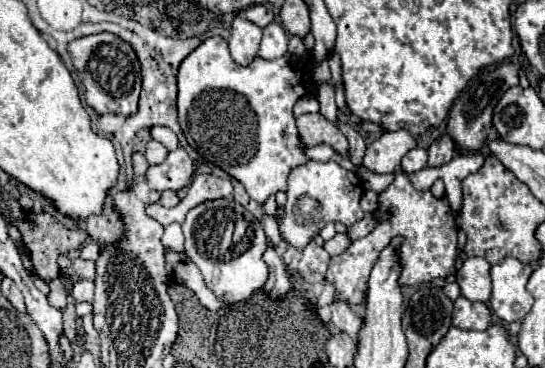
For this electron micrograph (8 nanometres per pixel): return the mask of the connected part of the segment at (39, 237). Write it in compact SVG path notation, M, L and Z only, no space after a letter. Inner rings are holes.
M30 212L26 214L28 220L20 220L18 228L22 230L24 242L30 248L36 274L44 280L56 278L58 276L56 258L70 250L78 250L88 236L80 228L66 228L64 224L56 222L50 214L44 212L40 212L38 216Z

